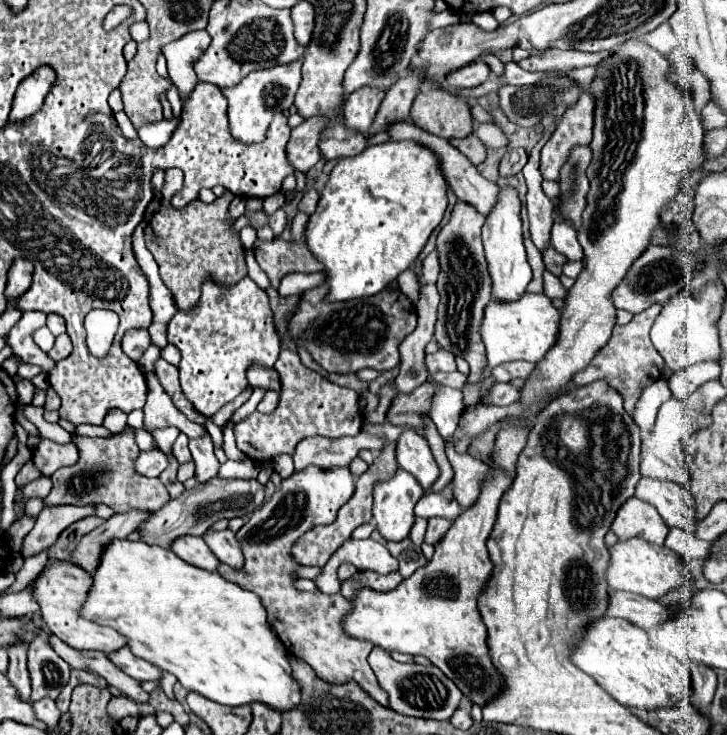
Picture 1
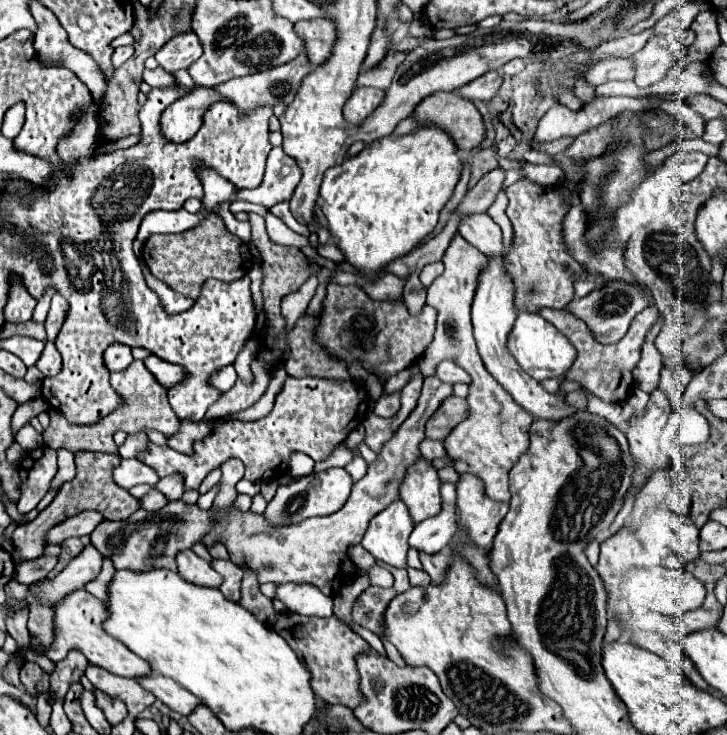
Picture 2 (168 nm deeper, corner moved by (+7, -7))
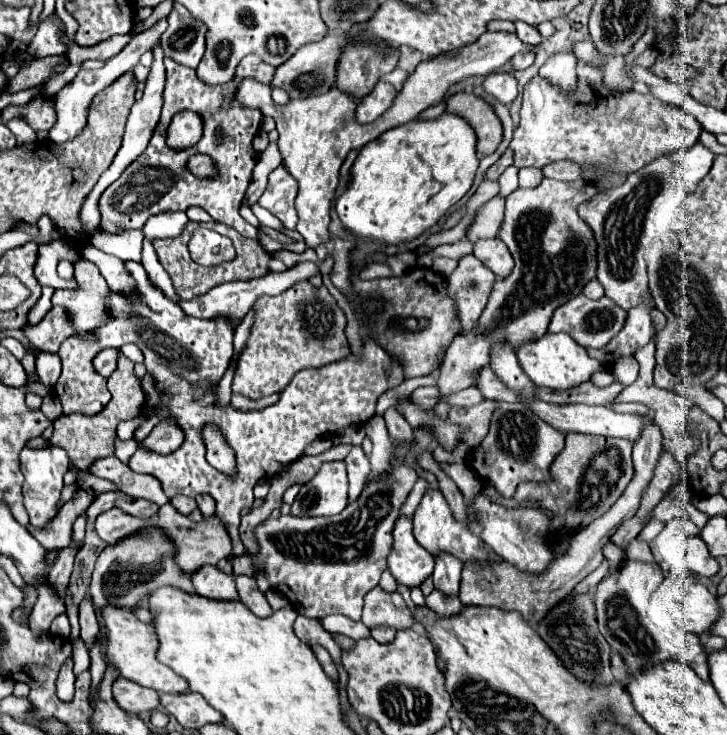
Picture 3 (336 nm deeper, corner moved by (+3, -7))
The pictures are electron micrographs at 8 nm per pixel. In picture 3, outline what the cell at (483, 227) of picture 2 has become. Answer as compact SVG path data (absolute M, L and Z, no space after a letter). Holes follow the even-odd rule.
M494 238L494 240L478 240L474 244L474 256L486 268L490 268L498 278L510 276L510 272L514 268L514 260L512 260L508 248L502 244L500 238Z

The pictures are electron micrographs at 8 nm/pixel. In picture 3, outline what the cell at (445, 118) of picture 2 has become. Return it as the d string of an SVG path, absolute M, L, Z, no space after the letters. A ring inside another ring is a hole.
M458 92L448 98L448 112L458 114L470 122L478 136L478 154L492 154L502 142L502 124L492 106L476 94Z

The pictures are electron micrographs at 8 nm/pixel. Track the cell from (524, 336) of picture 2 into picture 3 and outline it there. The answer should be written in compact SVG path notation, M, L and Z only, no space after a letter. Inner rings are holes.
M546 334L536 342L524 344L518 350L518 362L522 366L522 370L528 374L528 378L536 384L536 386L546 386L552 390L570 390L576 388L584 382L588 382L592 378L594 372L602 372L604 366L602 362L598 362L596 358L590 358L586 348L574 344L574 340L570 340L570 336L566 334Z

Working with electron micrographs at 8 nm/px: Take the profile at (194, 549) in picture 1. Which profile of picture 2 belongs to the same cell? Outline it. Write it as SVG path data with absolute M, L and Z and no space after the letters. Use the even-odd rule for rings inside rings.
M182 550L176 554L176 564L178 564L178 574L198 586L210 586L218 588L222 584L222 578L218 572L200 556L196 556L192 550Z

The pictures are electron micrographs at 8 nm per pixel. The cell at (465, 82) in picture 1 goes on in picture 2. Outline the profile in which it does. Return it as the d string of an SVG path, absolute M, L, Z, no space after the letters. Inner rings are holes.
M490 70L486 72L484 76L478 76L476 80L468 82L466 86L462 86L458 92L462 98L468 98L468 100L490 100L496 96L498 88L502 84L502 76L496 72L496 70Z

